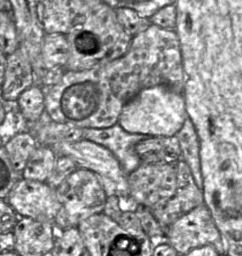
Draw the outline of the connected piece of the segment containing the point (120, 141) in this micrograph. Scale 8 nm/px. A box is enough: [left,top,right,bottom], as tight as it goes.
[82,123,153,175]

